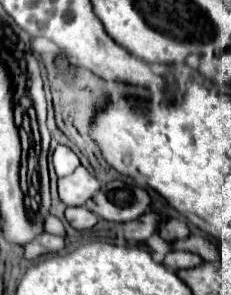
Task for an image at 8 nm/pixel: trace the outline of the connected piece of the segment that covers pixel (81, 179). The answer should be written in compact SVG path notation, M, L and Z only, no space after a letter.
M80 165L76 173L58 179L58 195L60 201L68 207L72 205L84 205L96 191L100 183Z

